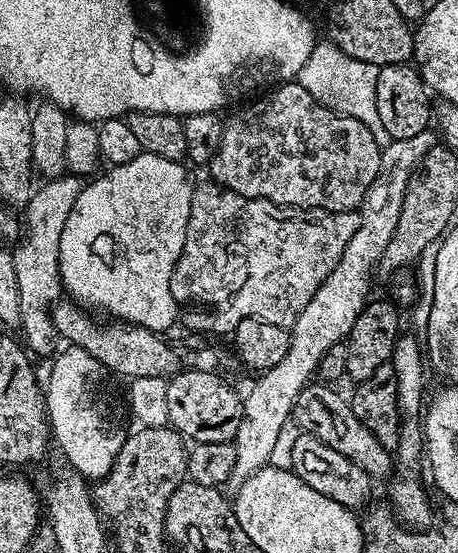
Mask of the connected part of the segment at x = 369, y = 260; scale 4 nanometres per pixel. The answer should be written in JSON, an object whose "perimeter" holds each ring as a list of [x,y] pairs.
{"perimeter":[[[432,129],[419,132],[419,136],[407,136],[407,140],[392,139],[381,151],[379,172],[367,188],[367,196],[361,201],[359,213],[361,223],[343,248],[343,256],[339,256],[339,264],[327,276],[327,280],[319,286],[319,292],[311,296],[311,304],[299,312],[295,324],[291,327],[287,356],[279,360],[275,368],[264,371],[261,378],[244,395],[242,422],[238,432],[232,438],[235,448],[235,468],[231,472],[228,485],[236,488],[244,484],[248,478],[255,476],[263,467],[270,465],[273,453],[281,442],[281,433],[285,430],[285,421],[290,421],[293,406],[297,402],[299,392],[304,386],[314,381],[320,364],[332,345],[345,342],[351,328],[355,328],[355,320],[363,312],[370,301],[369,281],[372,270],[378,269],[383,252],[387,252],[387,243],[395,236],[395,224],[399,224],[399,212],[403,212],[403,196],[407,192],[407,184],[411,176],[421,165],[426,152],[435,145]]]}

